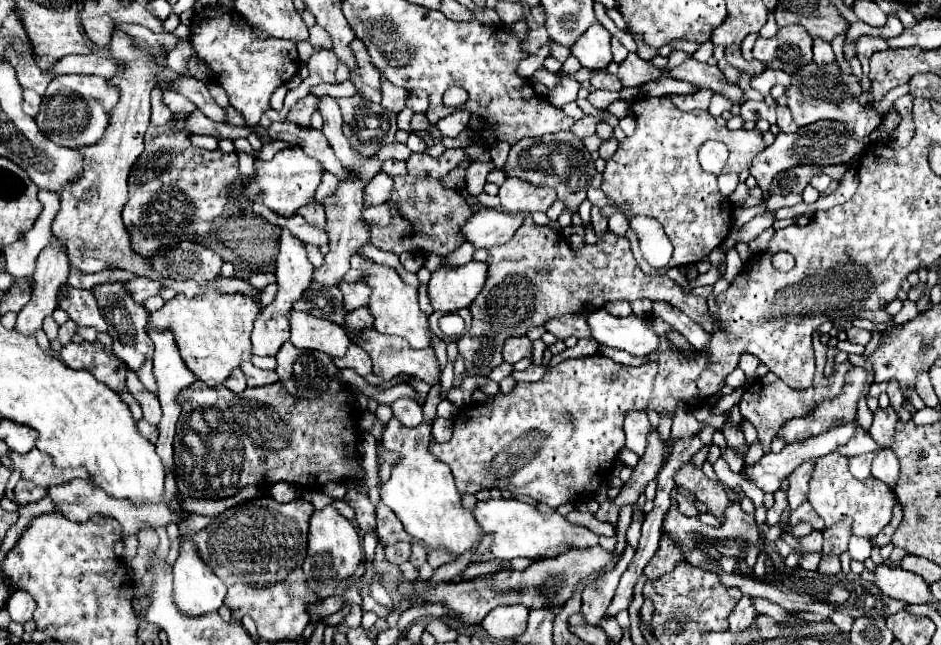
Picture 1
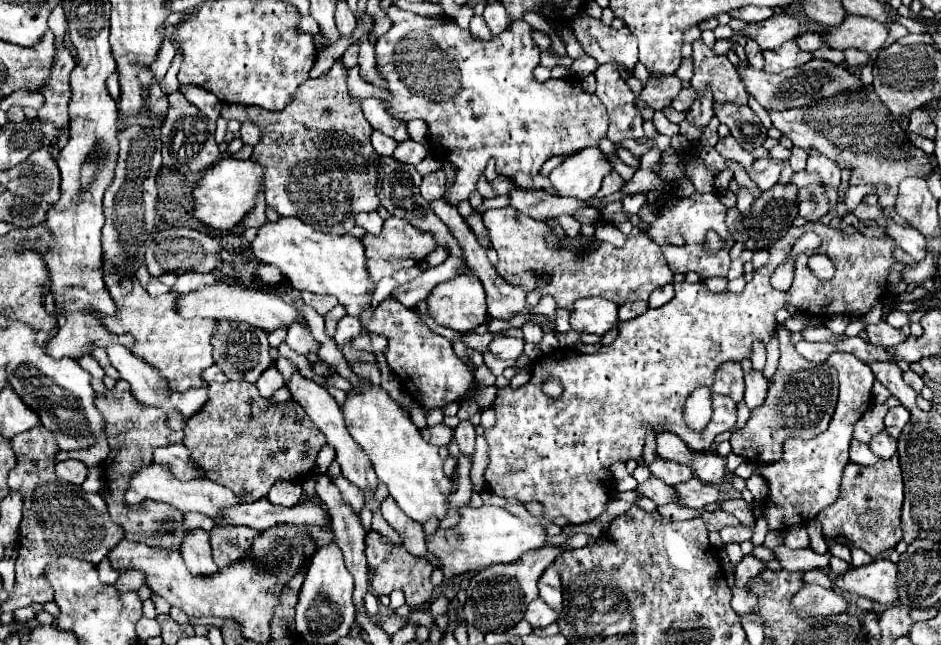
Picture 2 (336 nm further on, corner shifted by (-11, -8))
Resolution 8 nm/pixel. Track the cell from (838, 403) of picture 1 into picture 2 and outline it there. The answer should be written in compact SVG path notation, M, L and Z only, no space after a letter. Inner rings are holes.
M832 353L826 359L826 363L838 371L838 381L840 381L838 407L834 411L830 427L808 441L788 437L784 441L784 455L780 461L770 465L756 465L756 471L770 485L768 499L764 501L764 517L768 519L770 529L784 531L790 525L810 521L818 515L820 509L832 505L838 499L838 487L842 471L848 463L848 449L852 441L854 423L872 405L874 375L866 363L862 363L850 353Z

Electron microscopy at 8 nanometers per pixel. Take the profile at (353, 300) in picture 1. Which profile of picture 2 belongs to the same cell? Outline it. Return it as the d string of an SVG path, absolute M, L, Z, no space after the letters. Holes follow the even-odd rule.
M336 305L330 313L326 313L326 333L332 337L334 333L336 333L336 325L338 325L338 321L342 319L346 315L346 311L344 311L344 307L340 307L340 305Z

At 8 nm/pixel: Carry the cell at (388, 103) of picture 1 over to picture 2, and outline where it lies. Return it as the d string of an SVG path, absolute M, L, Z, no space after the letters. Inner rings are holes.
M406 139L404 143L398 143L398 147L394 151L394 157L398 161L412 163L412 165L418 165L426 155L428 155L428 147L424 143L416 143L412 139Z

